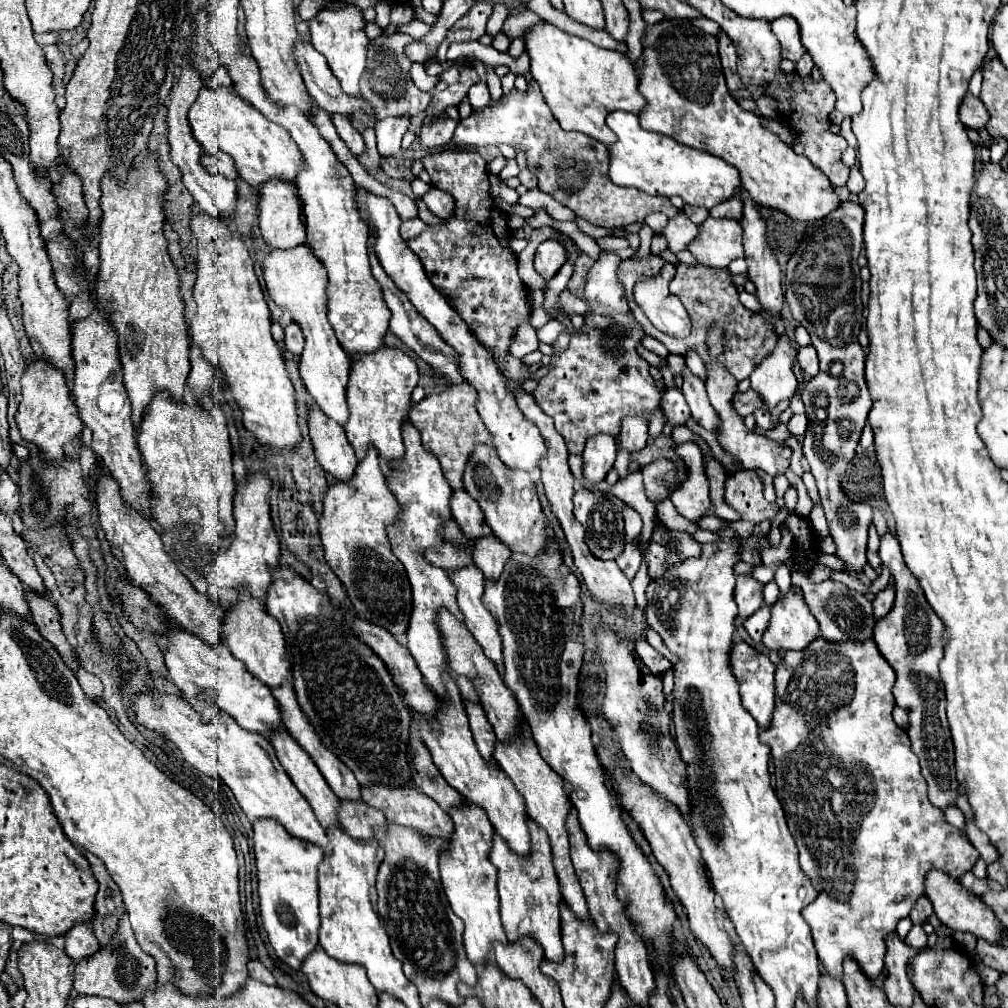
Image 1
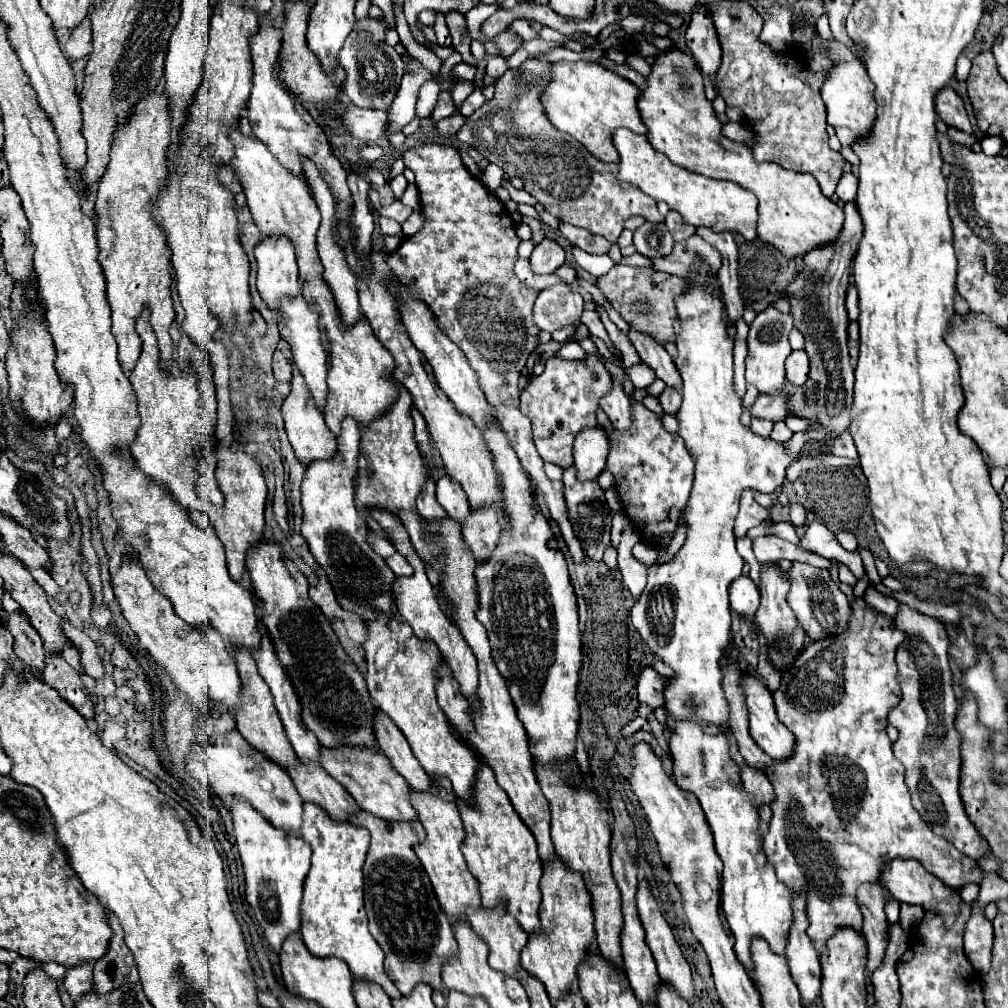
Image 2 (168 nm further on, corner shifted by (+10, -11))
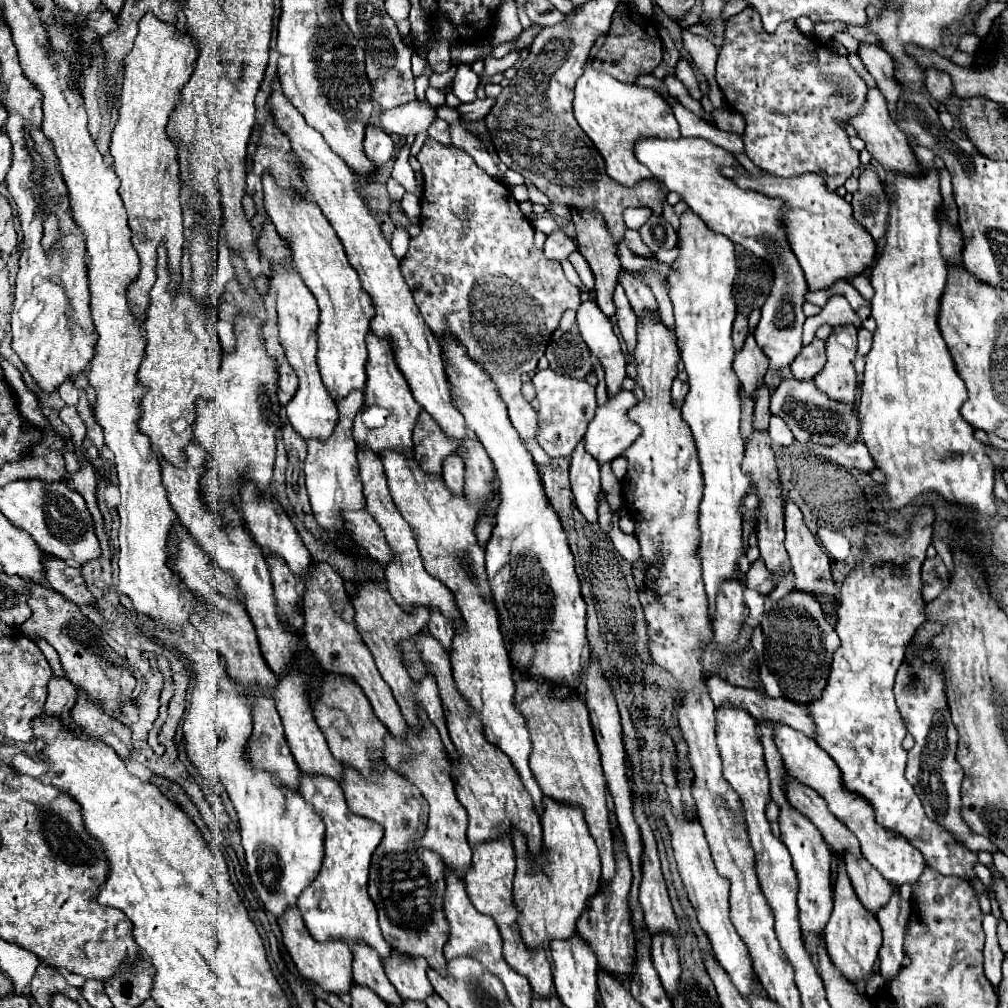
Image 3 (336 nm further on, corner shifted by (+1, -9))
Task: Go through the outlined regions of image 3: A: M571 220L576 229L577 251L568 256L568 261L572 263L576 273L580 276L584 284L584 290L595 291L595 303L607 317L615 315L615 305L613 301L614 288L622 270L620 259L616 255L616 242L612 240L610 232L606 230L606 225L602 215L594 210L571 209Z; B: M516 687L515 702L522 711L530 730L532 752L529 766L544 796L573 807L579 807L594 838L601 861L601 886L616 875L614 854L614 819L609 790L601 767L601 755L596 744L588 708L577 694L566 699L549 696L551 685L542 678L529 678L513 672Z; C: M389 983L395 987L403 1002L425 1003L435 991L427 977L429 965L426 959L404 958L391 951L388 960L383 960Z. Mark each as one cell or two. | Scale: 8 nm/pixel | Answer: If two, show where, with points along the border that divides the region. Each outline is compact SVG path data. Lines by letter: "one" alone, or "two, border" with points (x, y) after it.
A: two, border (577, 251), (591, 270), (595, 290)
B: one
C: one

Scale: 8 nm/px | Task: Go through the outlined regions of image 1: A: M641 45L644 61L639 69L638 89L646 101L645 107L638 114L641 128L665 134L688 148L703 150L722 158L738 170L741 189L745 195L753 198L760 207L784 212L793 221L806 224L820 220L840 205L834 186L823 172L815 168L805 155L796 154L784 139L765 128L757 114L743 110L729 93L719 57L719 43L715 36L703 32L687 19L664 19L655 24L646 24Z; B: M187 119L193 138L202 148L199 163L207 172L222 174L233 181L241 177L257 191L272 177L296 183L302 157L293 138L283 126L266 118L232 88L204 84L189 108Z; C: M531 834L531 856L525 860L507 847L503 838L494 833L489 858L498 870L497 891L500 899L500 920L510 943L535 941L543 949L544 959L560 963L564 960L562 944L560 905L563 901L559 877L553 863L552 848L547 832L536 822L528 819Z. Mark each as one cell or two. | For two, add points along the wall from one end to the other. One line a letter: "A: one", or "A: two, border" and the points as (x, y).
A: one
B: two, border (202, 153), (224, 151), (232, 159), (239, 176)
C: one

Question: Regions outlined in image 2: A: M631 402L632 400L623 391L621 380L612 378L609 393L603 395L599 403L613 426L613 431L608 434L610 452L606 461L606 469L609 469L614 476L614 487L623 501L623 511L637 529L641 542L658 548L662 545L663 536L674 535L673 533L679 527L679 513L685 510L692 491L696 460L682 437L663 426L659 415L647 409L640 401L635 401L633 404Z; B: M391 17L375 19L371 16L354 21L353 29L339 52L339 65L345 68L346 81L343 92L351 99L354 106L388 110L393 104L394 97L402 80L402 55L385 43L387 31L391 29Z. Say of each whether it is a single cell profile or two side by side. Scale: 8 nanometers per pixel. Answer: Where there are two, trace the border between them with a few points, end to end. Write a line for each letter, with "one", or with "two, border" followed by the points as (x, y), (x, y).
A: two, border (632, 404), (630, 406), (630, 424), (626, 428), (613, 428)
B: one

